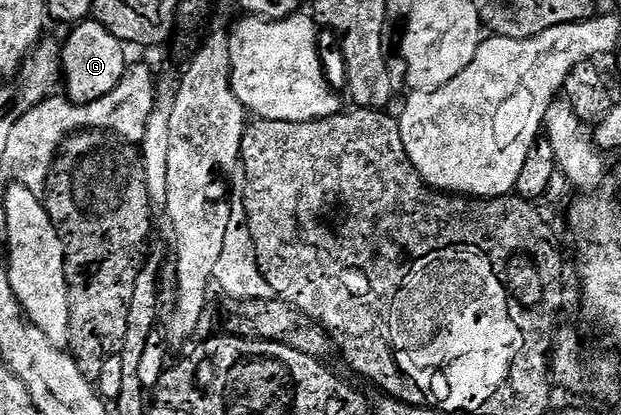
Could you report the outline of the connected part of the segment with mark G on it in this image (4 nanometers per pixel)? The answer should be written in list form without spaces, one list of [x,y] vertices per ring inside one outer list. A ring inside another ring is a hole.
[[[93,18],[81,21],[71,32],[74,33],[62,44],[61,79],[64,88],[66,84],[64,92],[76,104],[90,104],[103,98],[120,83],[128,67],[127,49],[111,29],[105,28]]]

